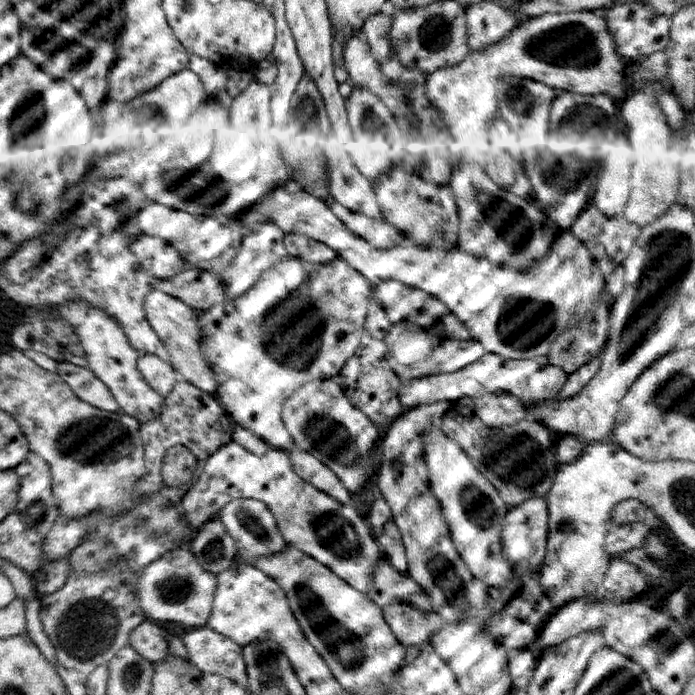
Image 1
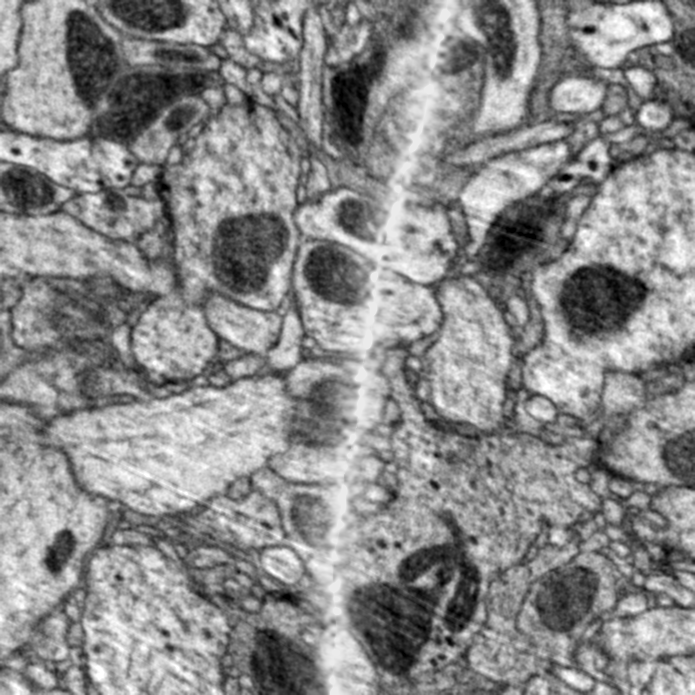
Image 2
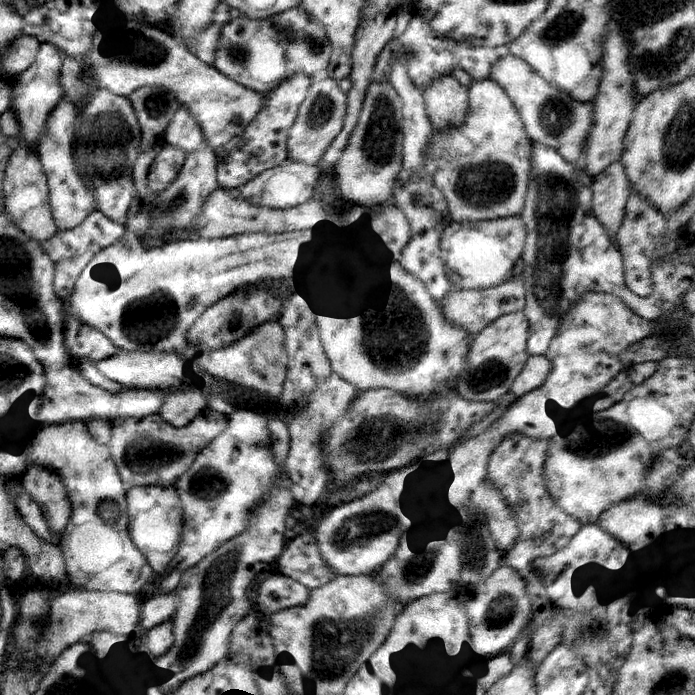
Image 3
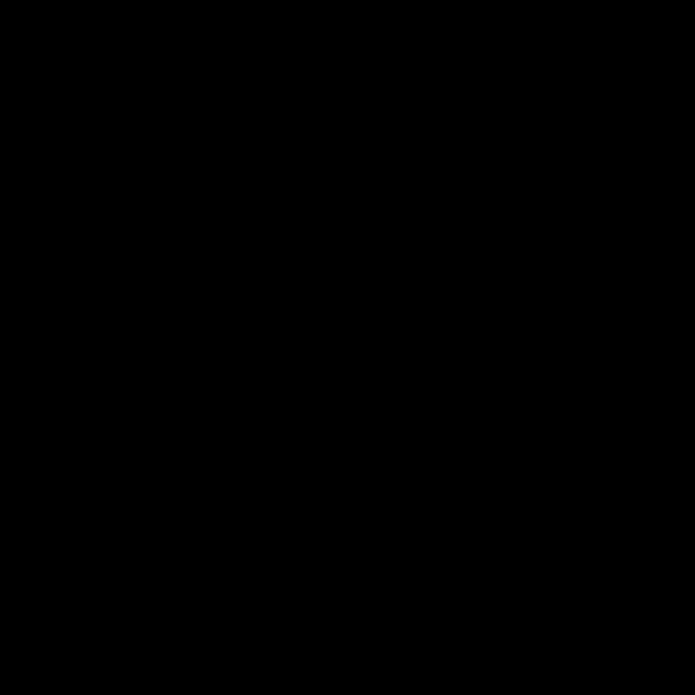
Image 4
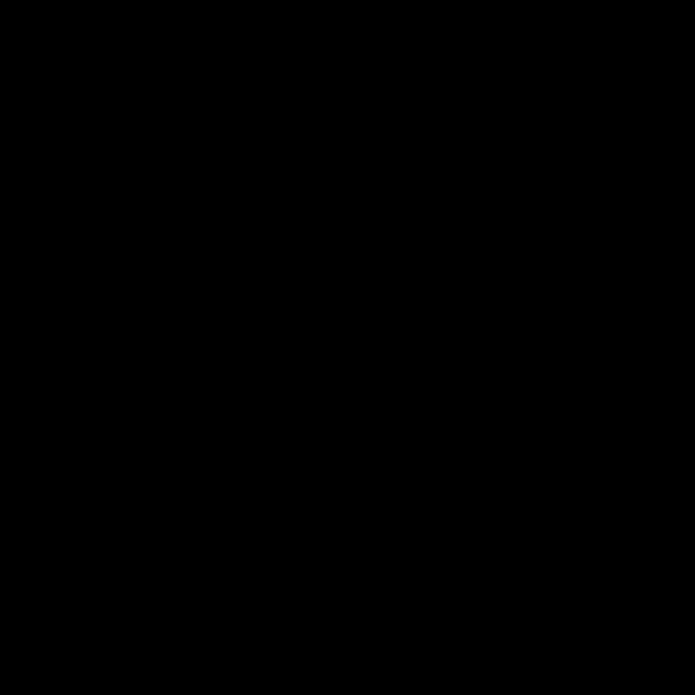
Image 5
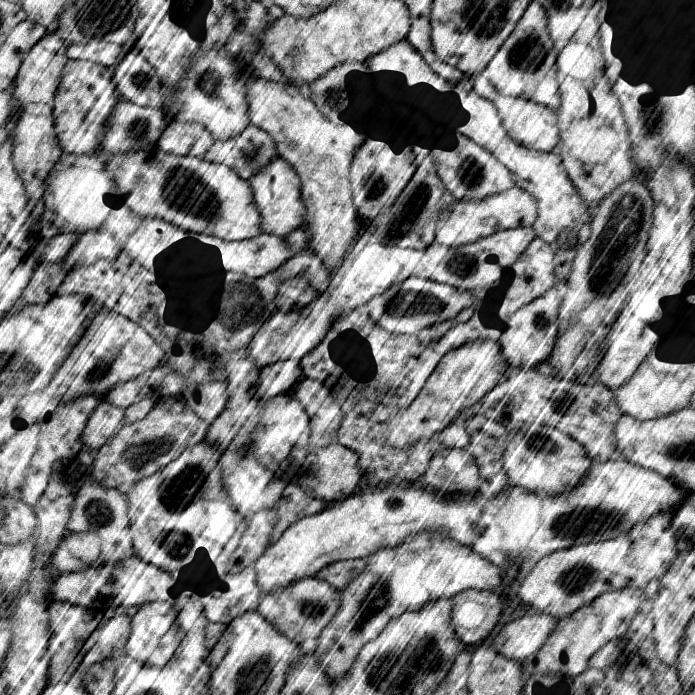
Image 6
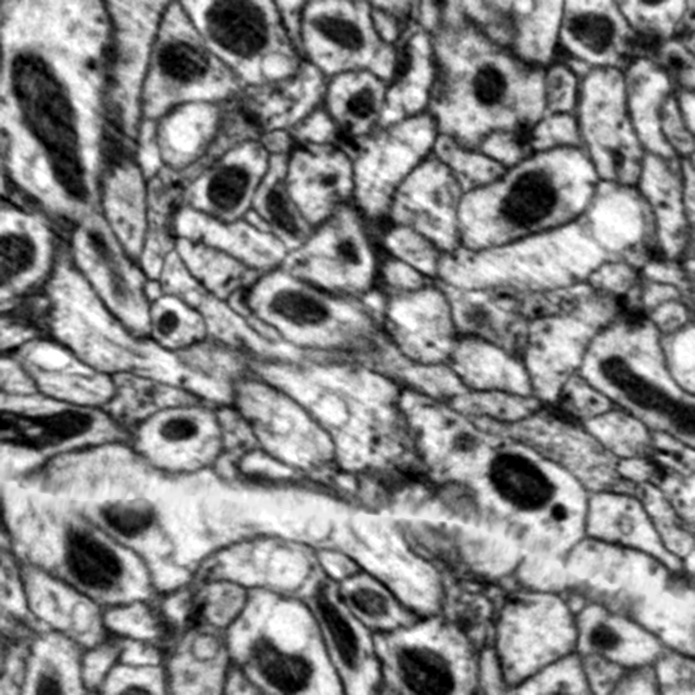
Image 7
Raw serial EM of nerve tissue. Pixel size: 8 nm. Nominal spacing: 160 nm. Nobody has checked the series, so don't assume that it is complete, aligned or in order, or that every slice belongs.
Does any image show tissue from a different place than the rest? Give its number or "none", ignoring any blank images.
2

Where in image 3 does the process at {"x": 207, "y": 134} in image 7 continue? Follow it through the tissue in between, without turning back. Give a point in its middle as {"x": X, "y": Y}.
{"x": 549, "y": 117}

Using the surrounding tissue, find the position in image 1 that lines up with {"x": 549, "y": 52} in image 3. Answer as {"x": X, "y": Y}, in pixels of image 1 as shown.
{"x": 166, "y": 66}

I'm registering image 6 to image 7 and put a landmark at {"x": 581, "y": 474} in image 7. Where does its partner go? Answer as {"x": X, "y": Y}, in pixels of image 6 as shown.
{"x": 137, "y": 469}

